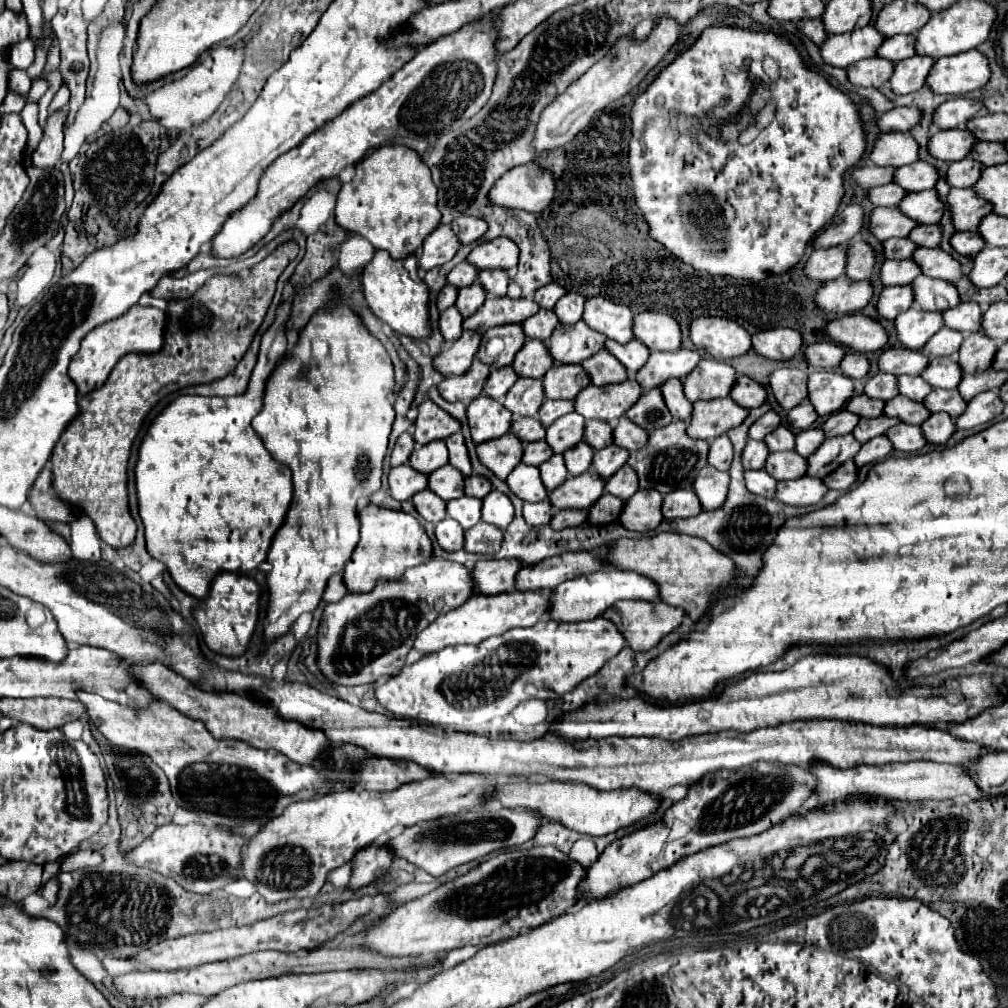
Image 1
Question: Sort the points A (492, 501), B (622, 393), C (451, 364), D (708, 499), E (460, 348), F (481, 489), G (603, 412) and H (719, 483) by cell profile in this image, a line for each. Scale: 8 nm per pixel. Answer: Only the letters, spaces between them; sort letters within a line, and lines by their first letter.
A
B G
C E
D H
F

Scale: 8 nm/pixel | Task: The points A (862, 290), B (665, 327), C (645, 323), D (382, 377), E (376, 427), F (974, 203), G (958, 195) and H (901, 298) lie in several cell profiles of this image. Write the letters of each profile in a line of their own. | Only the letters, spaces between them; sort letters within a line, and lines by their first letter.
A
B C
D E
F G
H

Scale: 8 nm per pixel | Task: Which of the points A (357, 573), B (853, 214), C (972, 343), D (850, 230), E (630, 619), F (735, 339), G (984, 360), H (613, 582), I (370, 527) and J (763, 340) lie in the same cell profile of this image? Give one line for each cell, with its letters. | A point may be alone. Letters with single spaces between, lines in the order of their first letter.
A I
B D
C G
E
F
H
J

